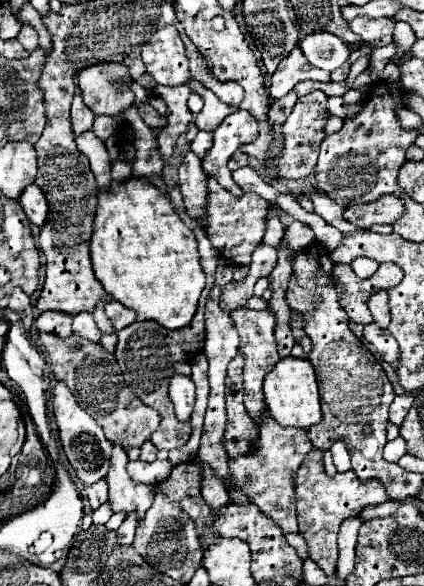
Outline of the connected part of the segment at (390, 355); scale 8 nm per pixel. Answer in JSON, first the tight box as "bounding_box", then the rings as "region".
{"bounding_box":[365,323,399,371],"region":[[[371,323],[369,327],[365,327],[365,337],[369,339],[371,347],[377,349],[377,351],[383,351],[385,353],[385,361],[397,371],[397,357],[399,357],[399,345],[391,339],[389,331],[383,331],[379,329],[375,323]]]}

